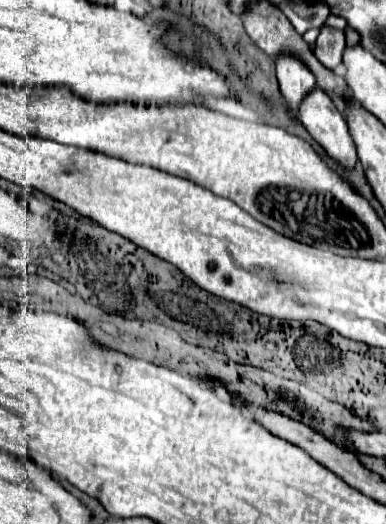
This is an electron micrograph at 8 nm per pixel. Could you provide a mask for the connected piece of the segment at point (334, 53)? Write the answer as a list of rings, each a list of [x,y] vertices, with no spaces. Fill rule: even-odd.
[[[322,26],[320,36],[316,40],[314,56],[330,70],[334,70],[342,62],[342,50],[344,50],[344,32],[332,26]]]

